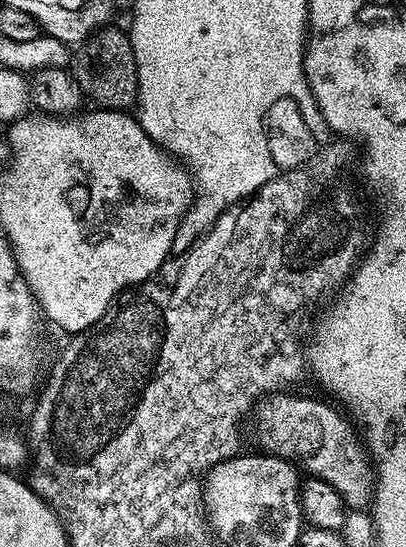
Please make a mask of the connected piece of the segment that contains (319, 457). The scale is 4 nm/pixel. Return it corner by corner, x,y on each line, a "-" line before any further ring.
273,391
259,398
254,405
256,441
260,444
257,446
273,457
292,462
307,476
330,483
330,487
338,490
344,498
349,510
360,509
363,505
365,508
374,489
370,458
357,434
356,437
352,434
349,418
338,409
331,409
334,407
324,401
315,401
312,397
291,397
288,391

